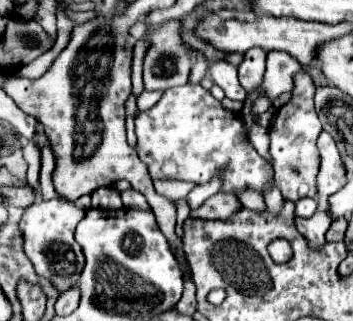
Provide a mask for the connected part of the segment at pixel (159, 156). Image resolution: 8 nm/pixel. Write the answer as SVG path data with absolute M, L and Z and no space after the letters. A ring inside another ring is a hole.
M191 83L167 89L149 111L139 113L135 119L137 153L149 165L153 179L185 179L205 183L217 175L219 167L223 167L223 191L231 193L241 187L263 191L273 177L273 169L249 141L241 139L241 131L243 125L239 115L225 111L209 91Z

